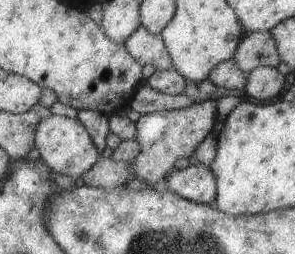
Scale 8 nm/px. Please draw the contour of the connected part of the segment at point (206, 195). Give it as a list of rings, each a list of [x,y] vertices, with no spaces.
[[[200,163],[171,170],[166,175],[165,185],[166,190],[194,203],[212,206],[214,201],[216,181],[207,166]]]

